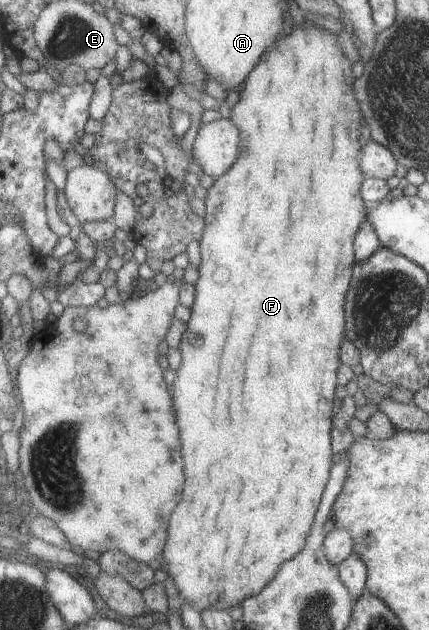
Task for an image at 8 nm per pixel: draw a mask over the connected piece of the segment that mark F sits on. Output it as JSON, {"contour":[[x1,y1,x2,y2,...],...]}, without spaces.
{"contour":[[303,16,304,24,294,25,292,32,283,36,280,40,277,39,272,45,271,50,264,53,264,57,260,58,260,62,255,66,252,73,244,81,244,88,239,93,239,101,231,109,231,118,237,124,241,132,240,157,232,169,224,173,220,178,216,178,213,185,207,190,207,195,204,203,206,205,206,228,204,236,200,241,202,251,202,262,200,265,200,278,196,283,197,299,192,307,192,318,187,323,186,330,182,334,178,347,183,353,183,367,179,369,179,377,173,385,173,401,177,407,177,419,179,419,179,427,181,427,181,441,185,447,185,473,187,473,187,485,185,485,185,499,179,503,177,511,173,513,173,523,170,523,169,539,164,549,164,565,165,571,172,578,175,587,179,593,179,599,185,601,191,608,202,613,206,609,229,610,231,607,237,607,251,596,259,595,276,577,280,574,283,564,291,561,298,553,305,549,308,542,309,534,313,531,314,523,316,522,317,512,320,510,322,499,324,498,325,488,328,486,331,470,335,462,334,449,332,446,333,436,333,415,335,415,335,389,339,389,340,379,337,379,337,371,341,367,341,343,345,339,345,293,349,289,349,279,351,279,351,265,353,265,353,257,355,257,355,237,360,225,367,218,367,208,365,201,360,196,361,182,367,177,365,172,359,171,359,163,357,163,357,153,359,149,363,149,363,145,359,145,359,127,361,127,361,113,353,95,353,75,351,75,351,63,343,53,341,41,335,33,319,27,317,23,309,21,310,16]]}

